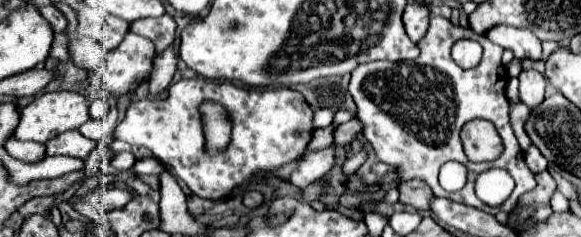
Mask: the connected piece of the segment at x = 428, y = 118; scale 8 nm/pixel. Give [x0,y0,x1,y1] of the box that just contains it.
[350,16,536,214]

